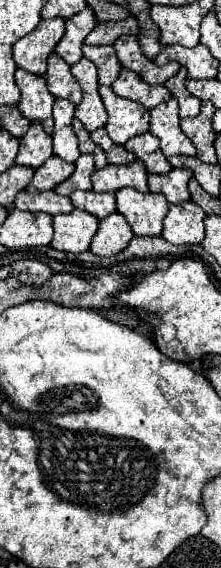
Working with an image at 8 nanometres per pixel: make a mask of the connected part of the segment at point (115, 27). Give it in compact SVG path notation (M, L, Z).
M127 17L123 21L107 21L107 23L97 23L95 29L85 37L87 45L113 45L117 41L119 35L129 33L129 35L137 35L137 19L135 17Z

